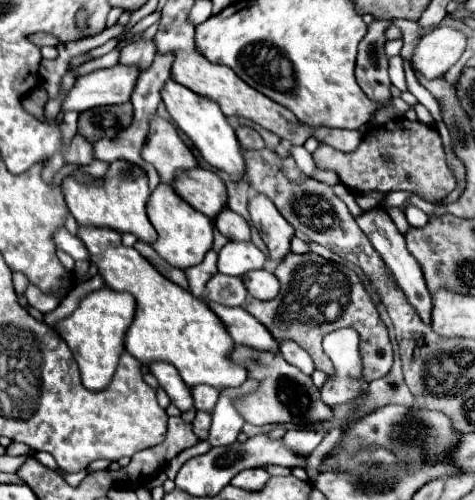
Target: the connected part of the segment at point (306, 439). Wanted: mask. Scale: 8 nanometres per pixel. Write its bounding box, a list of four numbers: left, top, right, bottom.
[283,429,325,455]

